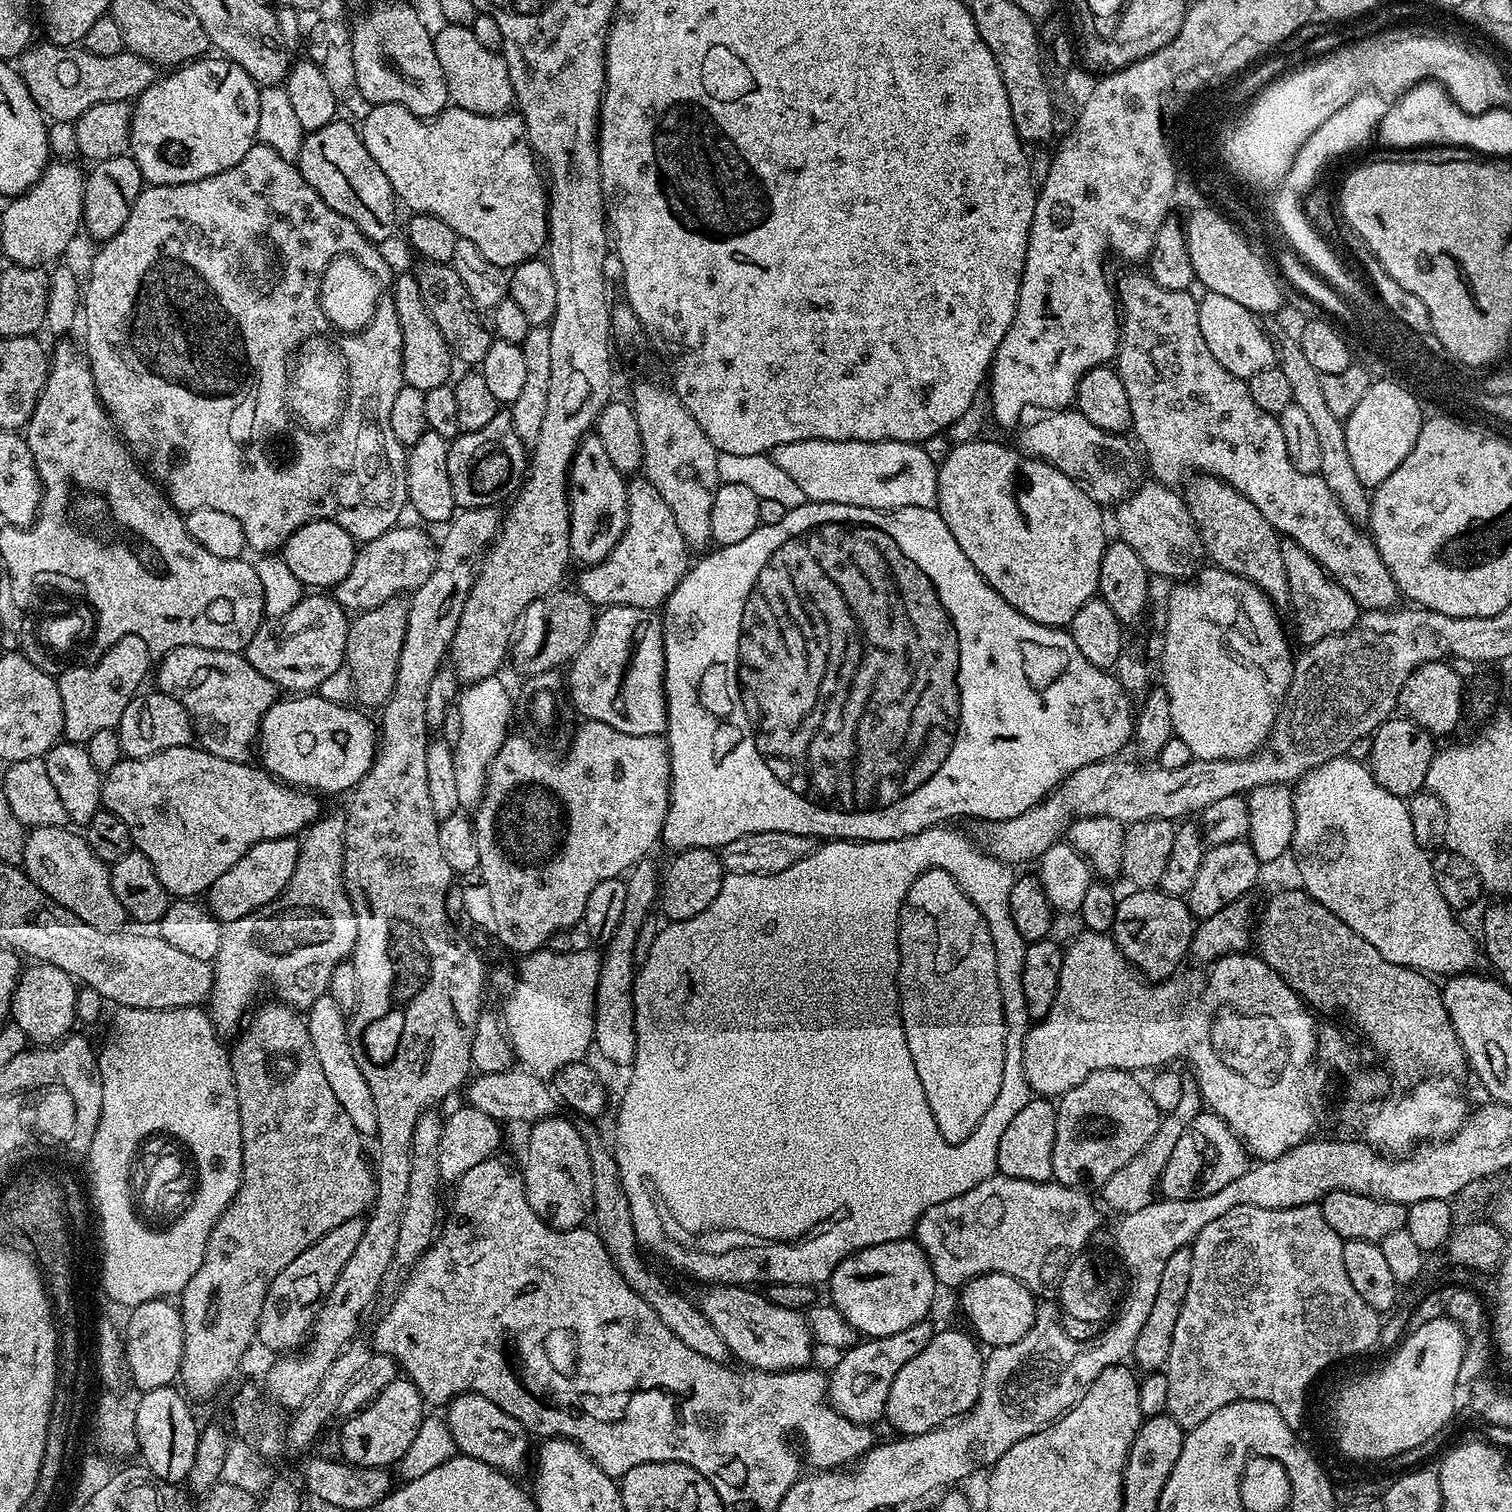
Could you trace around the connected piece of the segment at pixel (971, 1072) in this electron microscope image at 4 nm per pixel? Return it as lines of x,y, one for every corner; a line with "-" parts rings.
926,870
910,886
900,911
900,1021
918,1070
918,1082
926,1094
926,1102
938,1122
938,1134
946,1142
966,1142
970,1134
986,1118
986,1110
994,1106
1002,1086
1002,1070
1006,1054
1006,1022
1004,1003
998,986
998,966
994,962
990,930
978,914
974,902
962,894
959,880
946,870

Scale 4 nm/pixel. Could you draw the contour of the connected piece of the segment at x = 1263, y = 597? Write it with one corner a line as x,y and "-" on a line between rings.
1204,566
1197,571
1194,578
1189,579
1187,582
1180,582
1177,588
1173,587
1171,591
1168,593
1168,602
1166,607
1163,609
1164,612
1164,648
1162,644
1162,651
1158,656
1158,672
1164,675
1164,681
1162,681
1162,687
1164,692
1168,696
1168,701
1170,702
1170,722
1172,723
1172,731
1174,735
1178,738
1182,738
1182,742
1186,742
1186,746
1190,746
1190,750
1192,751
1193,757
1198,760
1237,760
1238,758
1246,758
1247,756
1252,755
1253,752
1256,751
1257,748
1265,747
1266,741
1269,739
1272,727
1274,726
1274,722
1276,721
1276,715
1278,714
1278,710
1280,709
1280,703
1284,701
1284,695
1286,694
1286,690
1292,684
1292,666
1294,663
1294,652
1291,652
1288,649
1288,640
1284,637
1284,628
1280,625
1280,616
1278,613
1277,605
1273,604
1271,600
1269,600
1268,595
1258,586
1254,586
1254,582
1250,582
1246,578
1242,578
1238,574
1230,574
1226,570
1222,570
1221,568
1217,568
1215,566

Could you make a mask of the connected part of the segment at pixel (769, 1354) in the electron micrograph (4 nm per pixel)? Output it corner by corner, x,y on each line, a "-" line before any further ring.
708,1284
700,1292
698,1307
718,1330
729,1353
741,1360
741,1365
757,1372
791,1372
793,1368
807,1368
813,1363
814,1341
803,1311
786,1310
774,1306
763,1291
739,1284

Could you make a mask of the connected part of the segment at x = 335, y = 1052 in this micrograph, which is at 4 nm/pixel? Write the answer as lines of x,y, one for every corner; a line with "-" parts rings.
325,994
309,1006
306,1019
310,1030
310,1046
314,1046
314,1055
322,1065
326,1082
330,1082
330,1090
334,1090
334,1098
338,1098
338,1106
346,1110
350,1122
354,1122
354,1130
360,1137
375,1137
378,1130
378,1110
374,1107
370,1086
366,1086
366,1078
362,1078
362,1070
358,1070
358,1062
354,1062
354,1050
350,1050
348,1016
333,1002
331,996

